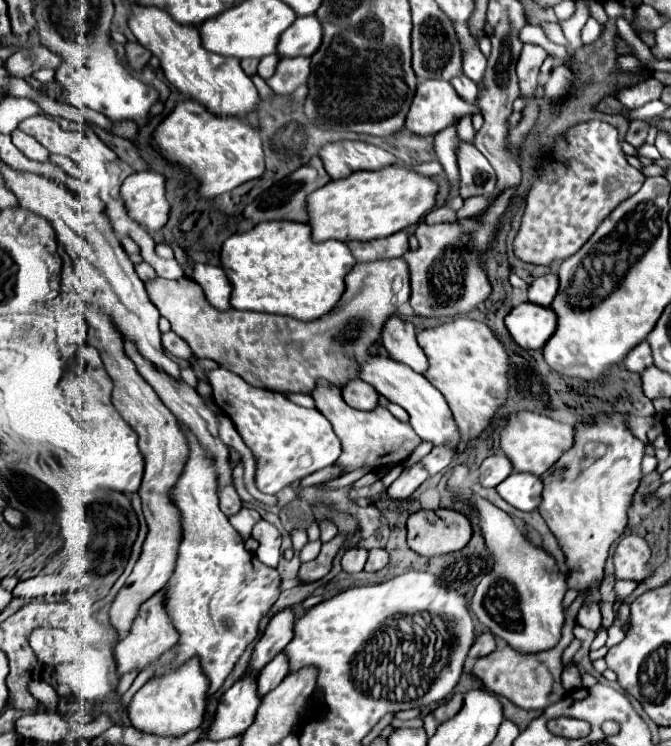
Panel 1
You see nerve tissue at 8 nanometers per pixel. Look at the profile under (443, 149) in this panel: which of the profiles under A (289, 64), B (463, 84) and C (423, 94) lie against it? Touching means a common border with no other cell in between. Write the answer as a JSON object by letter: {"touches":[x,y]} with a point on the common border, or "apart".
{"A":"apart","B":"apart","C":{"touches":[444,129]}}

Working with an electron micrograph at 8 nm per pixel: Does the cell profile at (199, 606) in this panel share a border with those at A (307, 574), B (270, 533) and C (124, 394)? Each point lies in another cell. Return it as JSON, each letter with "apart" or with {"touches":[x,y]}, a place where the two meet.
{"A":"apart","B":{"touches":[264,563]},"C":{"touches":[178,508]}}

